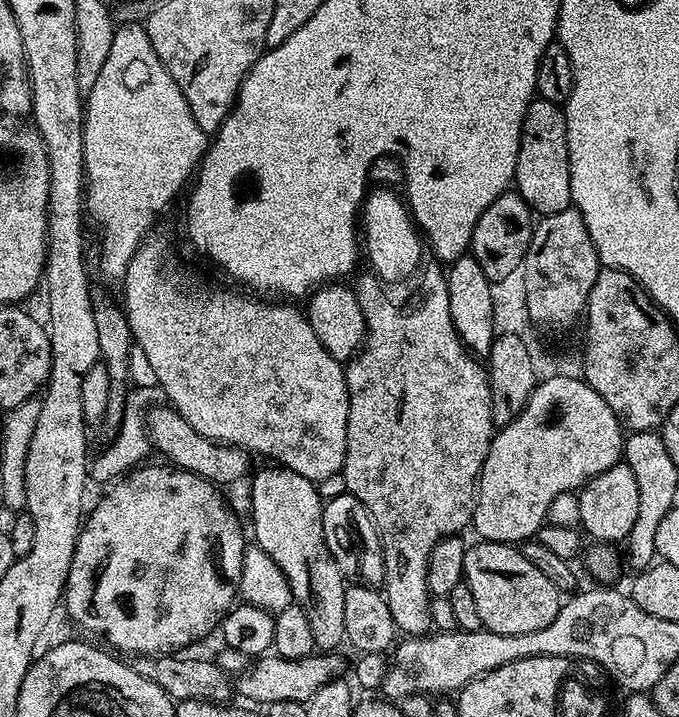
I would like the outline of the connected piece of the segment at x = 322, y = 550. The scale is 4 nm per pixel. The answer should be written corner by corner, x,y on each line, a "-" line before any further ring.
283,466
270,467
260,471
251,479
250,489
250,516
254,522
255,543
257,547
270,554
274,562
286,574
290,582
293,601
306,610
310,630
313,631
317,651
331,653
337,651
340,644
345,643
345,622
343,621
343,607
347,581
341,568
334,561
326,546
325,534
322,530
322,514
324,500
321,499
317,485
310,479
303,478
302,474

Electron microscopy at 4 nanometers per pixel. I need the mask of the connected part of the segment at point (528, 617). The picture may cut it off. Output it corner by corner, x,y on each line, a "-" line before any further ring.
476,542
468,549
464,563
463,583
470,586
474,594
474,603
478,605
478,614
482,618
484,628
494,634
530,634
530,630
542,630
542,626
550,626
560,612
562,593
560,589
534,566
519,547
510,544
494,544
491,542

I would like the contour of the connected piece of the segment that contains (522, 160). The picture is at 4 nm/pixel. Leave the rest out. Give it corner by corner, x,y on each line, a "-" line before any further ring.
539,98
533,99
528,105
522,122
514,188
527,202
533,213
540,218
558,214
562,210
573,207
570,194
570,158
566,142
566,118
561,105

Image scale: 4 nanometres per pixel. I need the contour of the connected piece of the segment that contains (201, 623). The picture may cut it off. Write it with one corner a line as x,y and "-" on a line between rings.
167,463
152,464
137,467
127,473
123,478
116,480
107,489
109,491
96,504
96,509
87,513
80,529
80,537
74,550
74,558
70,562
70,574
64,587
62,597
63,611
68,611
68,616
80,628
93,632
105,640
103,643
117,653
135,654
138,656
163,656
176,654
180,648
188,648
195,640
208,636
212,631
221,627
222,621
230,609
237,603
240,579
242,578
242,560
244,558
244,532
240,529
237,513
229,508
225,493
217,485
211,484
196,472
187,472
185,468
169,466

